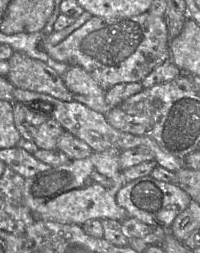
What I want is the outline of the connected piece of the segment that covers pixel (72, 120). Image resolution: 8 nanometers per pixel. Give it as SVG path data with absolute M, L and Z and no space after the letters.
M53 96L50 98L45 98L45 102L52 105L52 111L50 112L51 118L55 119L65 131L70 132L75 137L88 144L95 152L103 152L108 149L124 151L137 147L145 147L153 152L154 161L157 165L174 173L184 167L184 159L178 158L168 152L163 151L158 143L152 138L120 131L114 128L107 121L104 114L94 111L82 103L76 101L65 102Z

